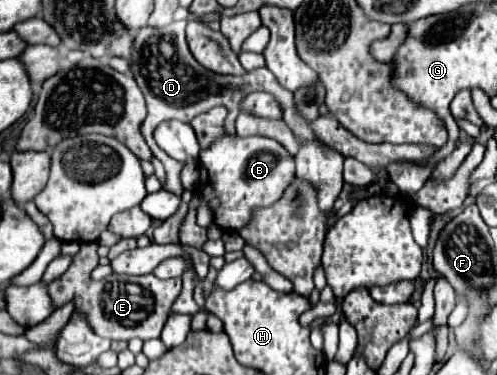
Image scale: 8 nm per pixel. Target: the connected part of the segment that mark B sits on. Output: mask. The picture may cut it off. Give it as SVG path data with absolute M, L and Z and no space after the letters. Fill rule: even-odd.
M219 137L209 149L201 151L199 161L203 163L201 183L195 192L199 194L193 195L179 233L181 243L193 247L196 243L201 248L208 240L207 229L196 223L199 196L209 203L215 225L221 229L239 231L249 225L253 209L277 203L295 179L295 157L283 149L279 141L269 137Z

